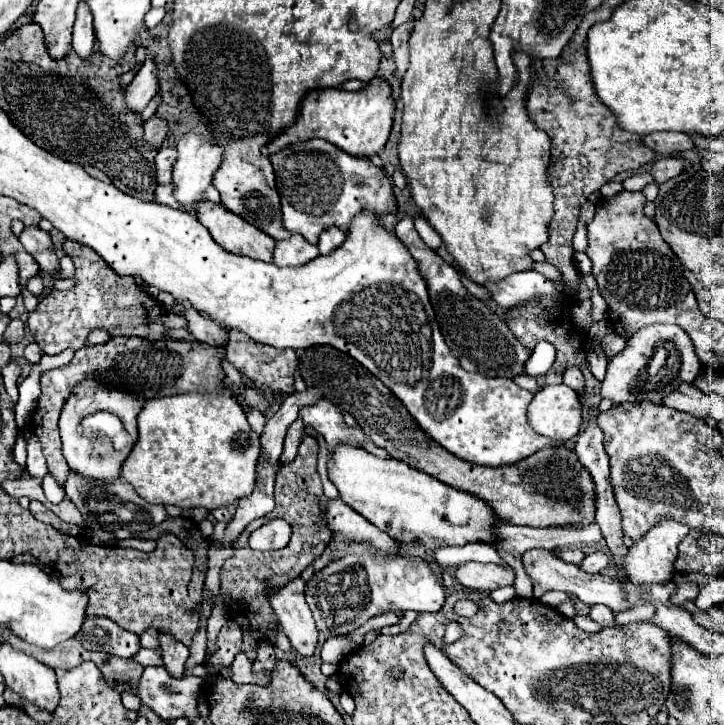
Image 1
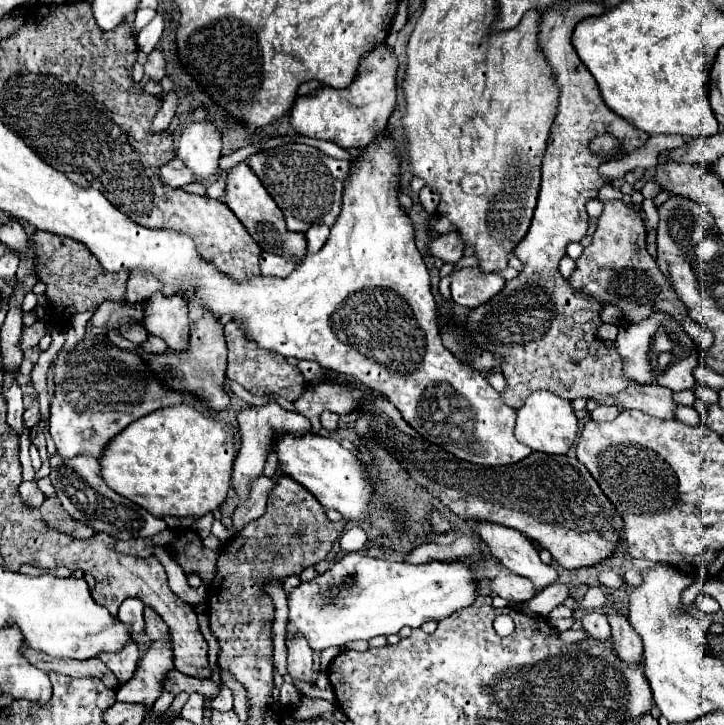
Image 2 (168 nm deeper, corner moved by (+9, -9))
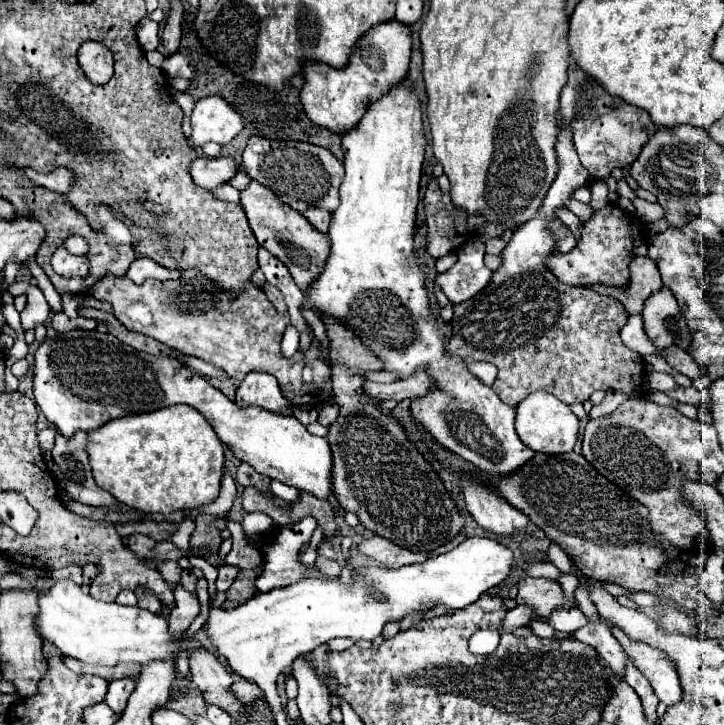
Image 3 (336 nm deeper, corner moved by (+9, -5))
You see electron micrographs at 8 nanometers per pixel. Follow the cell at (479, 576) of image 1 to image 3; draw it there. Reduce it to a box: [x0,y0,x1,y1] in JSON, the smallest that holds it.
[515,577,563,619]

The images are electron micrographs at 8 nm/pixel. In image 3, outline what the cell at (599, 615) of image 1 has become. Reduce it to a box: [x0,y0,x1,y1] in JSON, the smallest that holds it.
[573,621,625,677]

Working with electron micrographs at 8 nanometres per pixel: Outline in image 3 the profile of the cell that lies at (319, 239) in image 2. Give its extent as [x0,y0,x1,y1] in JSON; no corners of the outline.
[305,209,331,233]

